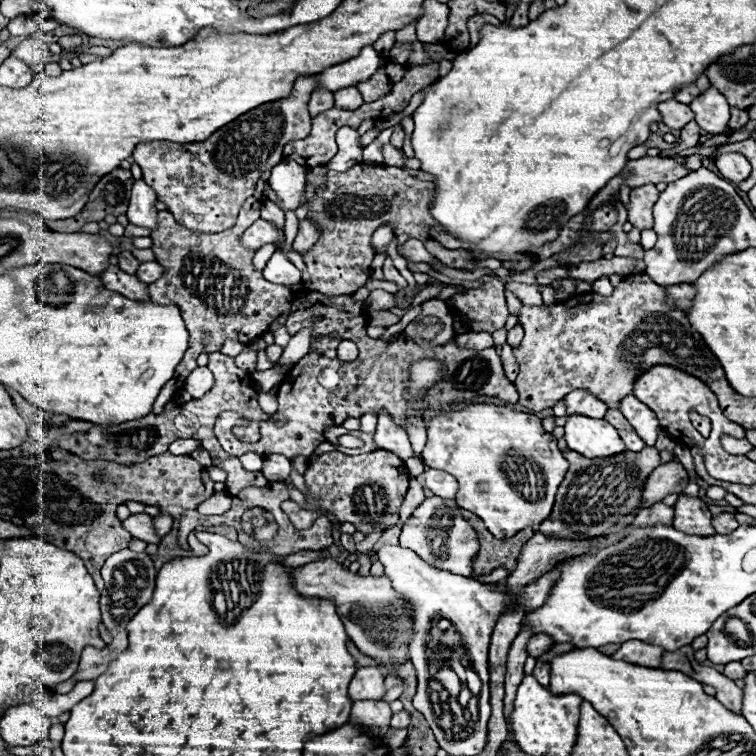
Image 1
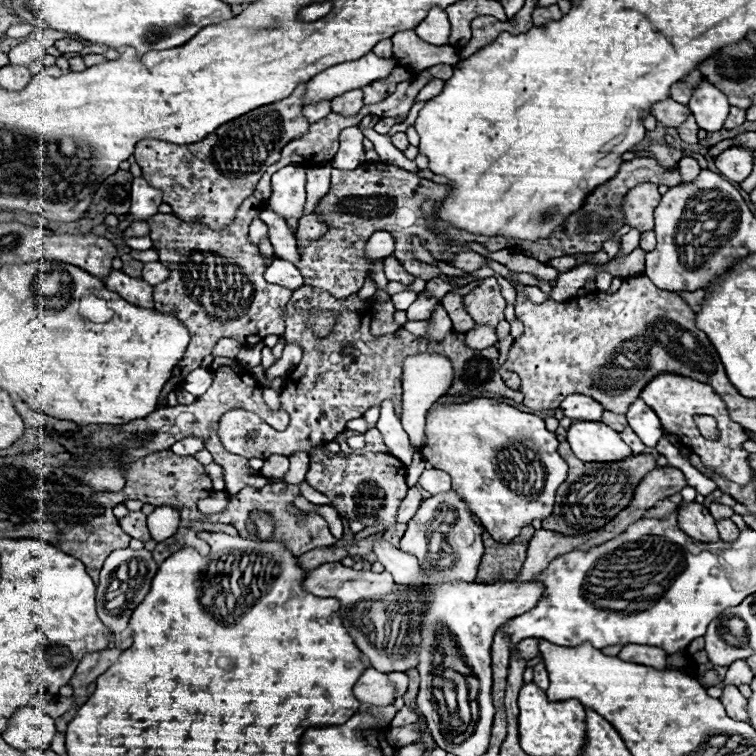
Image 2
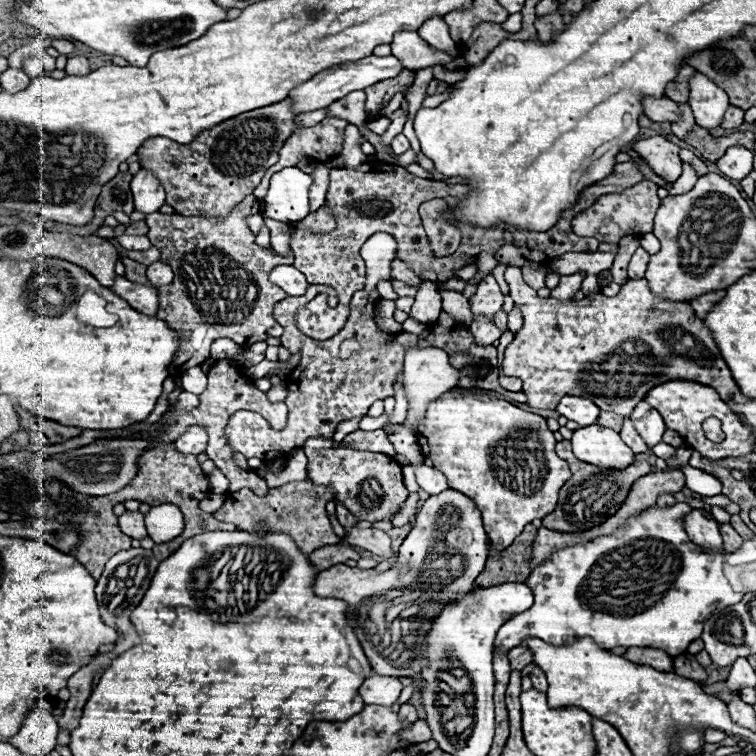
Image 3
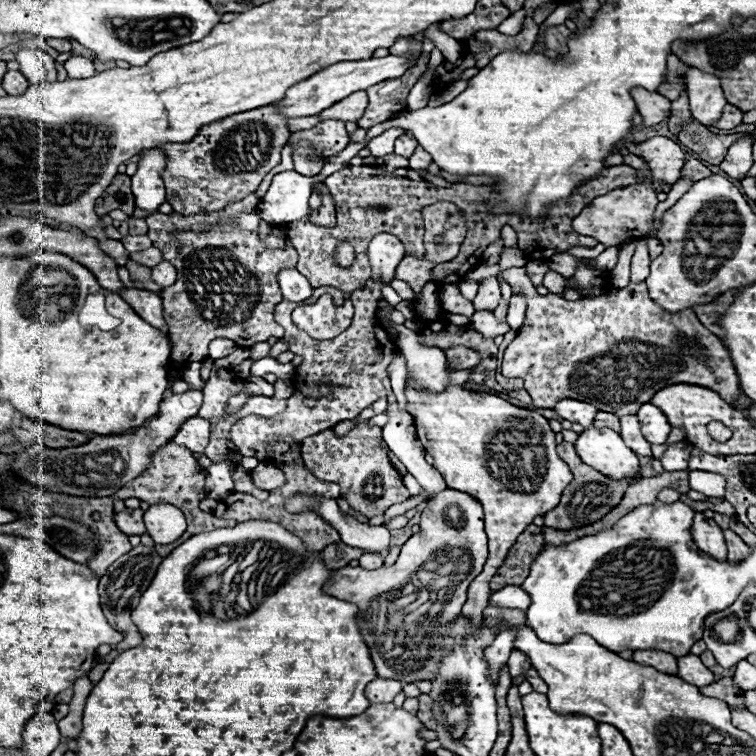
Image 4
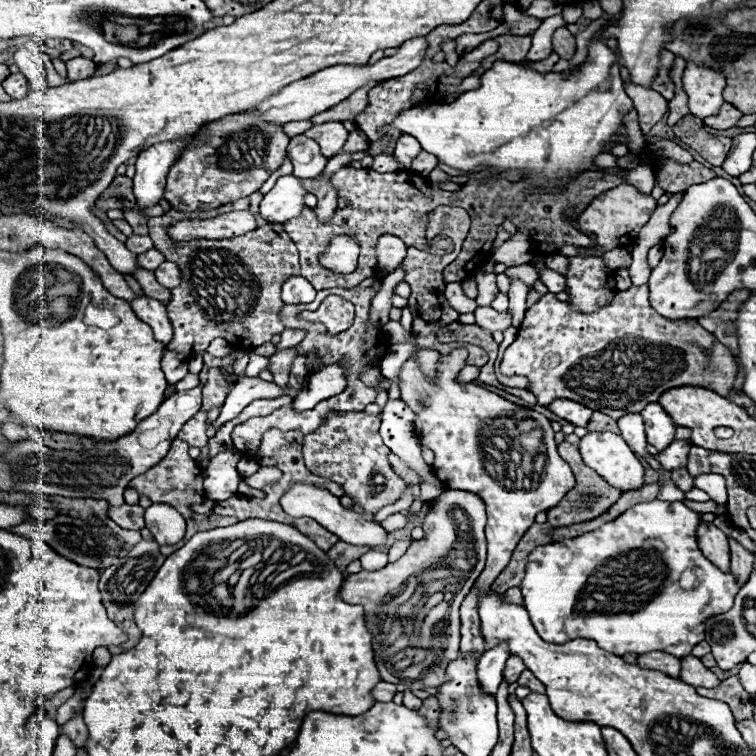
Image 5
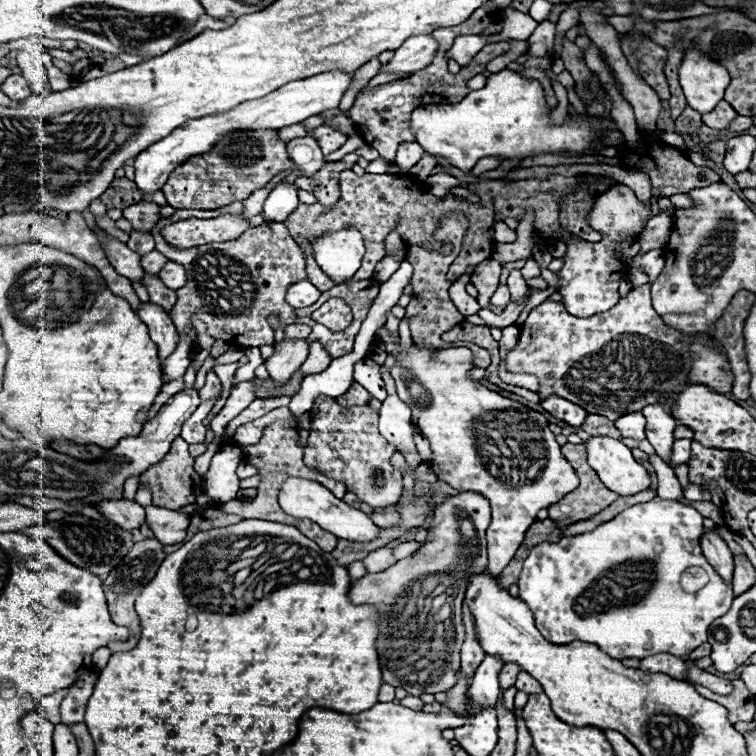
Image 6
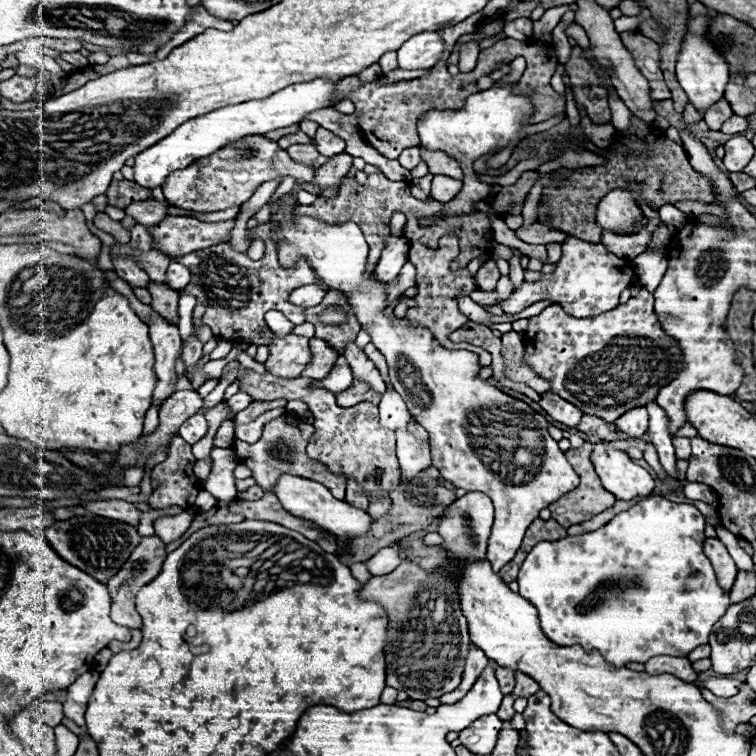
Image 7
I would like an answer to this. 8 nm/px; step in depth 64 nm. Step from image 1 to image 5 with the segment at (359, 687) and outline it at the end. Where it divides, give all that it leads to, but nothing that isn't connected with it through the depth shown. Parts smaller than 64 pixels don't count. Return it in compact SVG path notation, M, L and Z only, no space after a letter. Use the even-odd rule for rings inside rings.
M378 682L374 686L374 692L372 692L372 698L376 702L390 702L396 694L396 684L390 684L390 682Z

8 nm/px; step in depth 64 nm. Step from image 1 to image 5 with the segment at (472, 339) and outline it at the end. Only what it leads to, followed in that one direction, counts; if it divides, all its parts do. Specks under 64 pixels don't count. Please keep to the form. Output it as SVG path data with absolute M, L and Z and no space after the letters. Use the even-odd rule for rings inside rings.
M476 308L476 326L488 330L488 332L504 332L510 328L510 312L496 312L492 308Z

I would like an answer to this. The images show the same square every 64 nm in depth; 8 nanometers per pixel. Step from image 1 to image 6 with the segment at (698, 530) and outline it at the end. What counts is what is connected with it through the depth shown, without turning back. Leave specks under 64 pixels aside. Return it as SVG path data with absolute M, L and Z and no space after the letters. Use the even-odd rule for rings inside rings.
M716 530L704 532L700 538L700 546L702 546L702 552L708 558L708 562L716 568L716 572L726 582L730 582L732 570L734 570L734 560L732 560L732 552L730 552L728 544L722 540L722 536Z

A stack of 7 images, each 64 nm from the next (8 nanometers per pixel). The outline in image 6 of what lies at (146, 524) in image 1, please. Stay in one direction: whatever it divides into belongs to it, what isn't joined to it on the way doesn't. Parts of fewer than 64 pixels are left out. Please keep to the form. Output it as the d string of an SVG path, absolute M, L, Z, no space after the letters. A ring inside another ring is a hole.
M104 500L100 504L100 514L104 514L108 520L112 520L114 524L126 528L126 530L134 530L140 528L144 522L144 508L132 500L120 500L120 502L108 502Z

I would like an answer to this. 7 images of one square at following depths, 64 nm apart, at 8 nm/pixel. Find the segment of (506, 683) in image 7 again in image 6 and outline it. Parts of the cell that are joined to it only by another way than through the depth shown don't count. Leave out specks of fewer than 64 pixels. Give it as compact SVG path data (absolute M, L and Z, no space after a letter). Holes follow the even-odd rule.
M506 662L504 668L502 668L502 672L500 672L500 686L502 686L504 690L508 690L510 686L514 686L518 672L520 672L518 664L514 664L514 662Z

